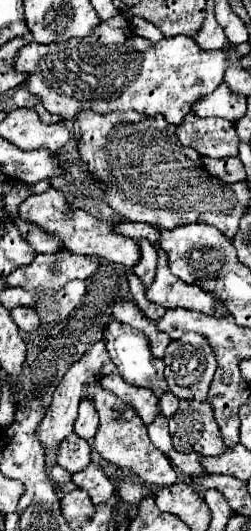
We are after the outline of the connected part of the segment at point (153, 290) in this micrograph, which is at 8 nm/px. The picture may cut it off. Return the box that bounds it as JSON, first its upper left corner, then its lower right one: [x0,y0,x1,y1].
[146,250,214,316]

